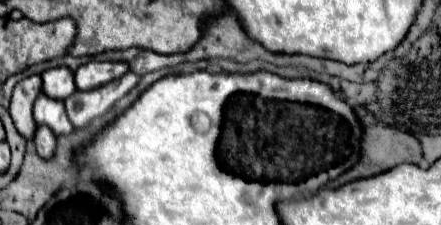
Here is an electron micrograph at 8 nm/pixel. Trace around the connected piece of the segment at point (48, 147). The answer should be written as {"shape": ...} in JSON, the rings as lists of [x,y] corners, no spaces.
{"shape":[[[37,127],[37,133],[35,133],[35,149],[37,153],[43,157],[43,159],[51,159],[53,153],[55,153],[55,147],[57,147],[57,139],[53,135],[53,131],[49,131],[49,127]]]}

